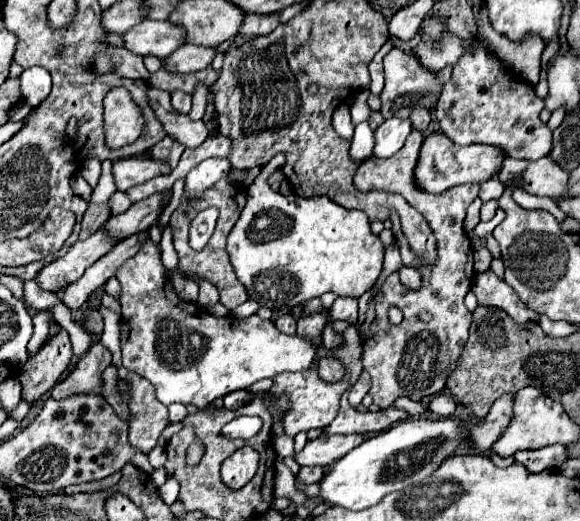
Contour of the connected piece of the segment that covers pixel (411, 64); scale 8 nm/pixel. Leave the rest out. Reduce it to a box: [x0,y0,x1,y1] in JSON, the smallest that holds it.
[381,46,453,119]

